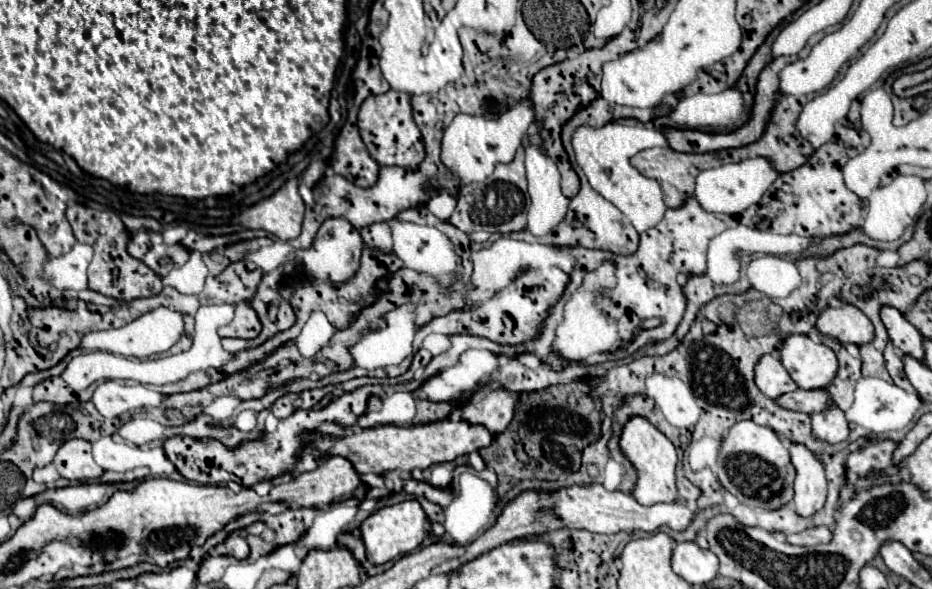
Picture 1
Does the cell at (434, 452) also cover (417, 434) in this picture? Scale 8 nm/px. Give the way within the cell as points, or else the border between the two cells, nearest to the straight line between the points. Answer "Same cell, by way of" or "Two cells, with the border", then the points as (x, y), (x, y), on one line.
Same cell, by way of (425, 445)

